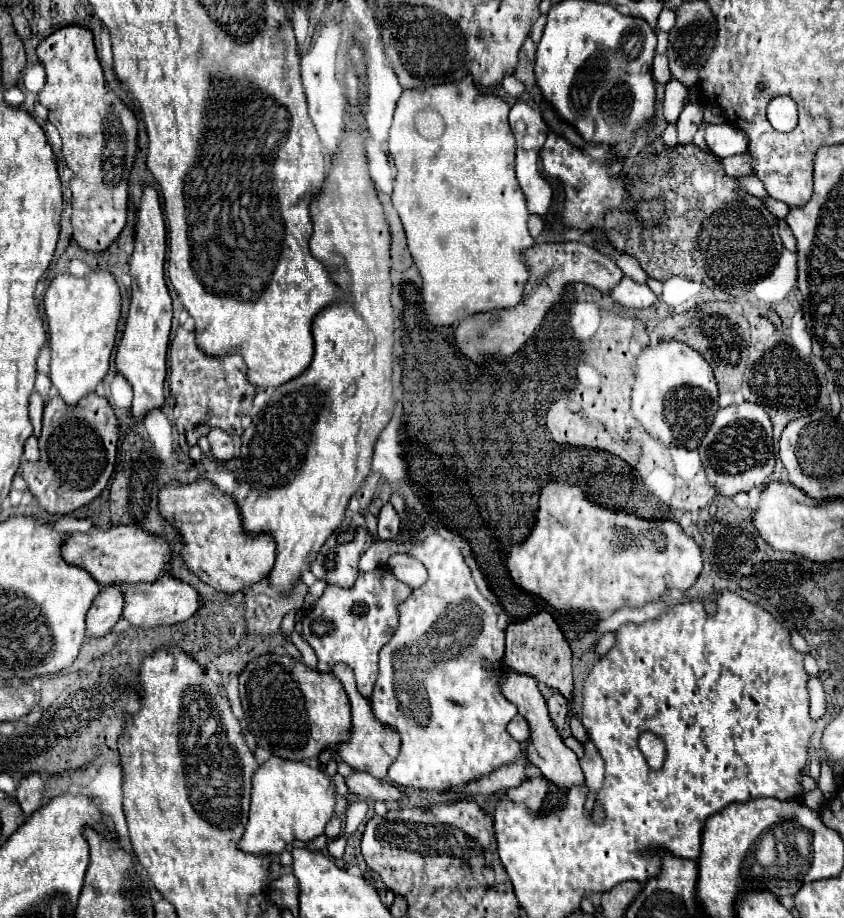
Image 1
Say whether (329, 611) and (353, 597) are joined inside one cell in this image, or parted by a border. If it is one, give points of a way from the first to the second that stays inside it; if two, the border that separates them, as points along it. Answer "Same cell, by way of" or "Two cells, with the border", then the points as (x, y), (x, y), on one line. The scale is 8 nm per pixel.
Same cell, by way of (339, 601)

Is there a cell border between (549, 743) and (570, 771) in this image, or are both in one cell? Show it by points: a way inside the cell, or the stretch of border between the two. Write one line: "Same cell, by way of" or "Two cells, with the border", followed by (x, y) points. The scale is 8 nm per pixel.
Same cell, by way of (565, 759)

